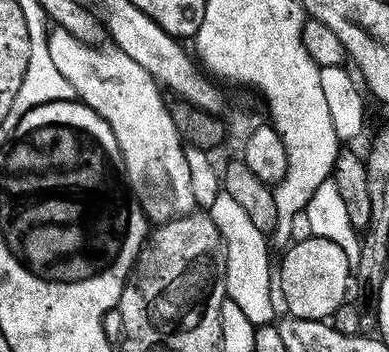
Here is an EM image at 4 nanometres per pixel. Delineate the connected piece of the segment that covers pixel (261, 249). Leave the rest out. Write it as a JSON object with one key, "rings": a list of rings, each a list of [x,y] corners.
{"rings":[[[219,190],[217,192],[217,196],[213,199],[210,207],[207,208],[206,213],[212,217],[213,224],[216,225],[217,229],[220,231],[221,239],[225,243],[225,253],[226,253],[226,265],[225,265],[225,287],[226,287],[226,295],[227,298],[235,301],[236,305],[239,306],[241,310],[244,312],[244,317],[248,318],[248,321],[253,324],[255,327],[271,324],[275,318],[274,317],[274,301],[272,299],[272,289],[274,293],[274,287],[272,284],[272,287],[270,285],[270,253],[268,251],[268,243],[266,239],[268,239],[267,234],[265,232],[262,232],[260,229],[256,228],[256,225],[252,224],[252,221],[248,218],[248,213],[245,213],[244,209],[241,208],[239,204],[235,200],[233,200],[232,197],[228,196],[228,193],[223,190]]]}

